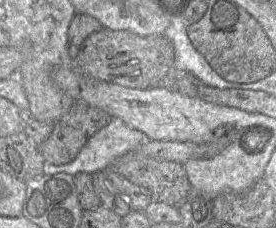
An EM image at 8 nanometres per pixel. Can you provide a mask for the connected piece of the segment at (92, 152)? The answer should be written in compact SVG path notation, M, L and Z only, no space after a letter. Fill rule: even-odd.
M112 117L107 126L87 141L73 161L63 165L45 161L44 174L68 173L74 176L79 172L93 174L104 171L145 141L147 138L142 132L128 126L122 119Z

